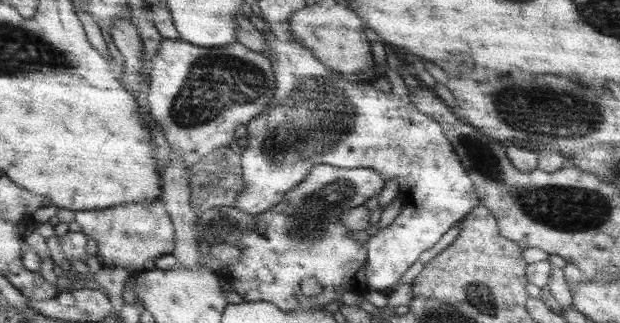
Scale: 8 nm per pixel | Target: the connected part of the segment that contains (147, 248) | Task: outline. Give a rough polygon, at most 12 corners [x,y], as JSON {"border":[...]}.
{"border":[[160,201],[74,211],[103,266],[144,272],[175,249]]}

